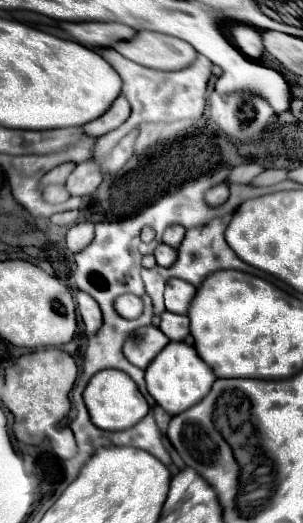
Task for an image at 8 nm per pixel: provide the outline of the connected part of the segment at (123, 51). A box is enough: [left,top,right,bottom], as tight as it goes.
[112,31,198,71]

